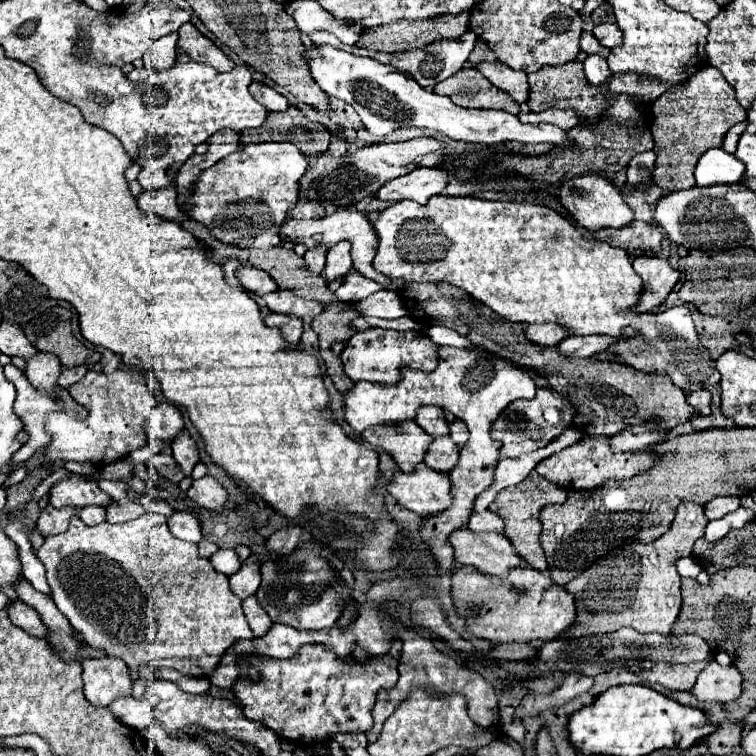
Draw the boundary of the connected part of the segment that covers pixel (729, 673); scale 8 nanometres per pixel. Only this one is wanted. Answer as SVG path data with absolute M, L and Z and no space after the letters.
M715 660L707 664L707 668L699 674L693 696L701 702L733 702L741 696L743 674L731 666L719 666Z

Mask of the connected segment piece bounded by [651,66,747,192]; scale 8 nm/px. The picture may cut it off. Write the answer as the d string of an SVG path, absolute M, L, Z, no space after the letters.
M707 66L699 70L695 76L681 84L677 92L665 92L653 102L653 126L651 134L655 140L655 184L667 192L693 188L695 186L695 166L699 158L715 146L723 144L723 138L731 126L747 120L747 110L735 100L733 86L725 80L725 76Z

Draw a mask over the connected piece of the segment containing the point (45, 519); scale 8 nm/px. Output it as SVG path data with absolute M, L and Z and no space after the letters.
M47 506L39 520L37 520L37 528L43 536L51 536L51 534L61 534L67 526L69 526L69 520L71 516L77 514L77 508L53 508L53 506Z

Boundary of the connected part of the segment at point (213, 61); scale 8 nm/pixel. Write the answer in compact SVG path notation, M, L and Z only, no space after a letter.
M191 22L179 28L177 48L181 48L193 62L203 62L219 72L229 72L235 64L209 38L205 38Z

